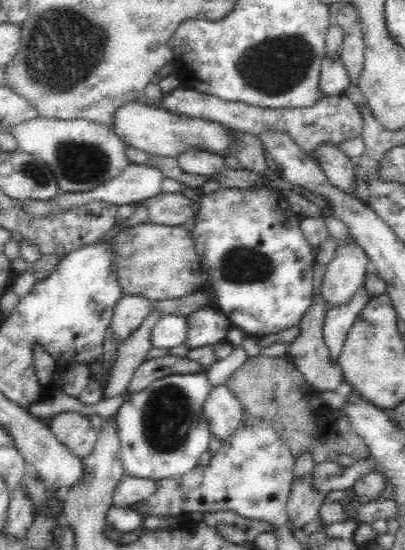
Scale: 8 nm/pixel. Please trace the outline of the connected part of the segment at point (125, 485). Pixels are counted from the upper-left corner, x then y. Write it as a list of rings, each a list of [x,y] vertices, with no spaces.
[[[124,474],[113,492],[112,506],[117,508],[132,507],[135,503],[153,496],[155,490],[157,490],[155,480]]]

